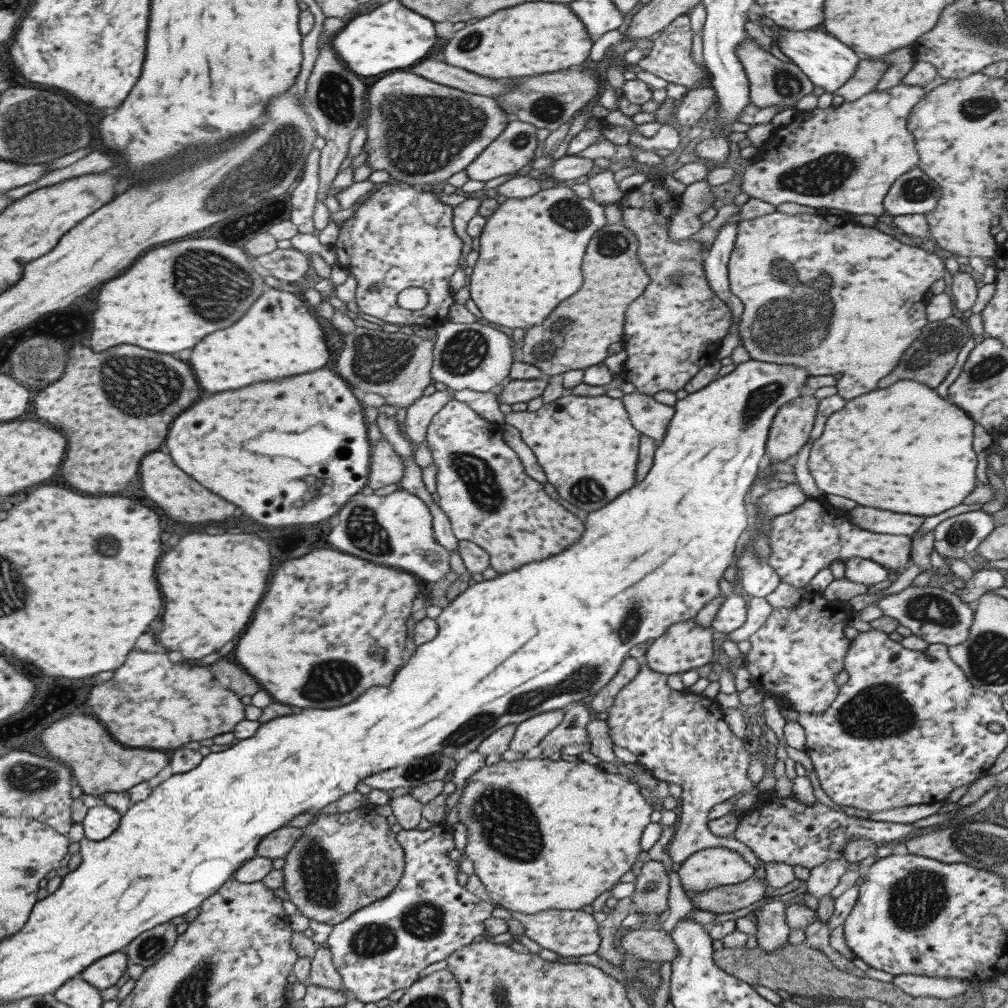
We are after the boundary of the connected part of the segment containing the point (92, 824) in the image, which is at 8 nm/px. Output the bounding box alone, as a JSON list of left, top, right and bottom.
[81,804,120,841]

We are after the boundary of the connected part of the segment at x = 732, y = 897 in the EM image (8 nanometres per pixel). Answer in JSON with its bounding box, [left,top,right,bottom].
[683,876,765,915]

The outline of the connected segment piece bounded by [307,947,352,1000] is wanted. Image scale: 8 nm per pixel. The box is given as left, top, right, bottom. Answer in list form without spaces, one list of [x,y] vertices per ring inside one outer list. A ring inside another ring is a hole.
[[[327,947],[316,948],[315,954],[310,960],[307,986],[335,989],[341,991],[348,1000],[352,998],[348,990],[341,985],[341,978],[332,963],[331,953]]]

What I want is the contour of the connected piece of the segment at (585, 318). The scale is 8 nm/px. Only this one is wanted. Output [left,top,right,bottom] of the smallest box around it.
[518,223,649,378]

